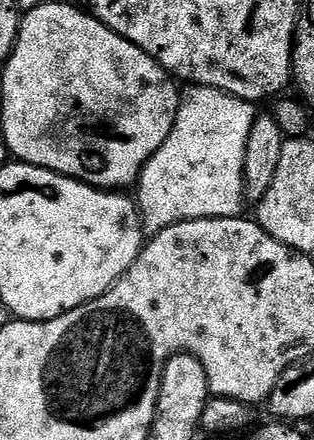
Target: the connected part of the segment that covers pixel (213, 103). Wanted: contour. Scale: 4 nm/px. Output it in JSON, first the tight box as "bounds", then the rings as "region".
{"bounds":[139,87,256,233],"region":[[[215,87],[188,91],[179,104],[173,133],[165,137],[165,145],[153,153],[139,175],[139,214],[151,233],[194,219],[233,219],[244,214],[243,162],[256,104]]]}

